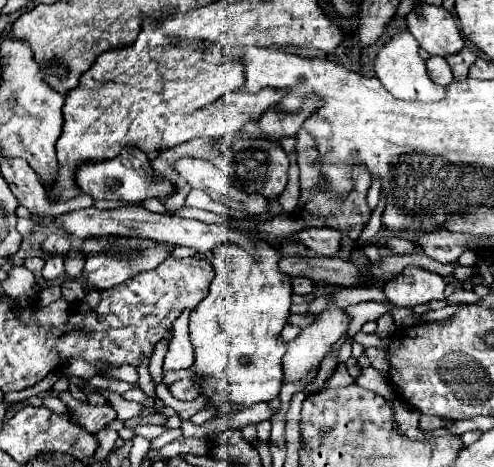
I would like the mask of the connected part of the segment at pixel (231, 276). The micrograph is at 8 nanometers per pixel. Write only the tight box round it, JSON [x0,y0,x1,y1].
[190,243,292,417]

